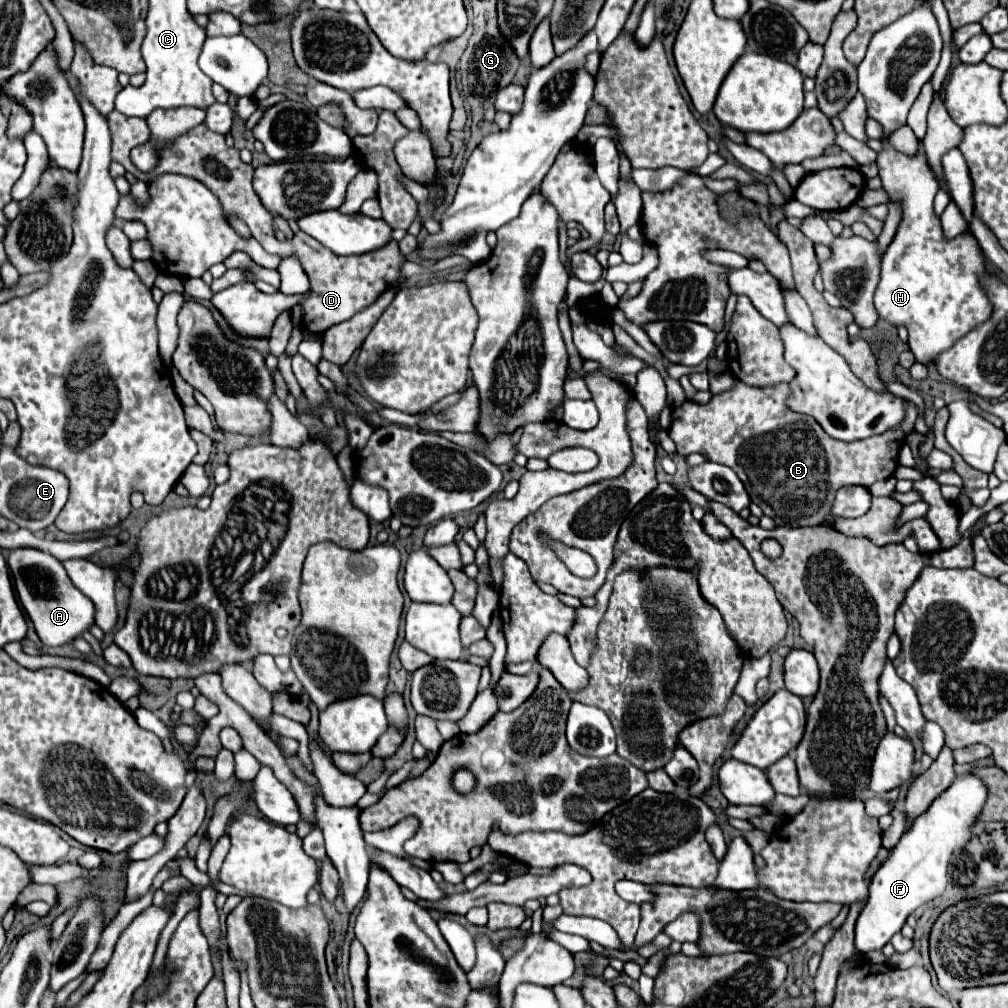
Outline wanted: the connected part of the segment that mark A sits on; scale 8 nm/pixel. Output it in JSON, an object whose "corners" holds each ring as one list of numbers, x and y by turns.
{"corners":[[33,547,13,549,9,553,7,565,13,573,19,601,25,607,29,619,33,621,35,631,43,645,47,647,67,645,95,623,95,605,71,583,61,561,55,559,51,553]]}

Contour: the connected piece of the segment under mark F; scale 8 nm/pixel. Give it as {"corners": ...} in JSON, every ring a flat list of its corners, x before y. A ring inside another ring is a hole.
{"corners":[[973,773,953,781,953,785,939,795,929,811,921,815,913,827,903,833,899,843,891,849,889,859,875,873,869,887,869,901,855,925,855,949,869,953,881,949,889,939,901,931,905,919,925,901,945,891,945,873,953,851,963,849,971,839,971,827,981,813,987,799,987,787]]}

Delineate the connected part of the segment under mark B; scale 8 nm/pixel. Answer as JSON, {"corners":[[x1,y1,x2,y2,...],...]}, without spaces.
{"corners":[[737,381,729,391,713,395,707,405,685,401,681,407,673,409,673,423,669,427,669,437,675,441,677,453,683,457,691,453,701,453,715,463,731,467,743,481,751,501,757,503,763,515,771,517,775,525,819,525,823,517,829,513,829,505,833,503,833,497,839,487,845,485,867,487,895,473,899,447,914,429,917,411,915,405,907,400,905,419,899,427,883,435,873,435,869,439,845,443,829,437,821,429,821,425,813,421,813,417,785,409,787,395,789,395,787,383,779,383,773,387,751,387]]}

